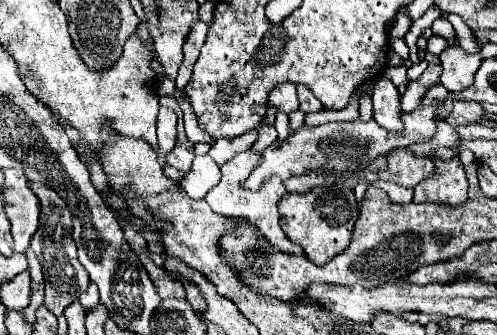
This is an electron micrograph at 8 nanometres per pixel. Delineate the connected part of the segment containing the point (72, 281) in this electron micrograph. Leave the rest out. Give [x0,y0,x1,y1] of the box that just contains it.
[31,184,89,316]

